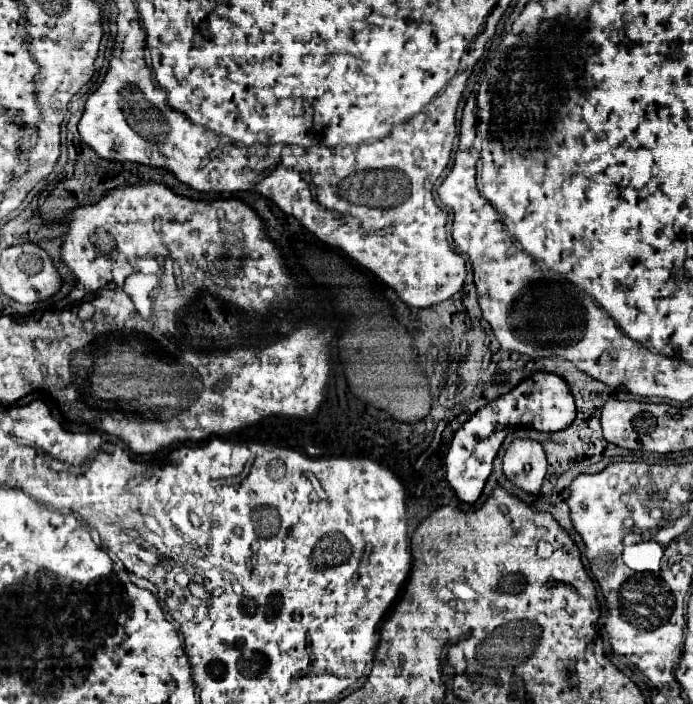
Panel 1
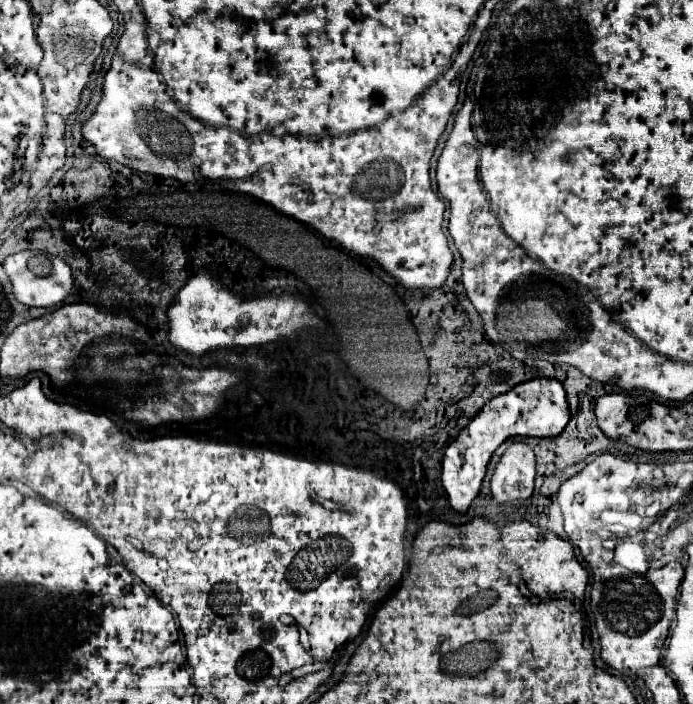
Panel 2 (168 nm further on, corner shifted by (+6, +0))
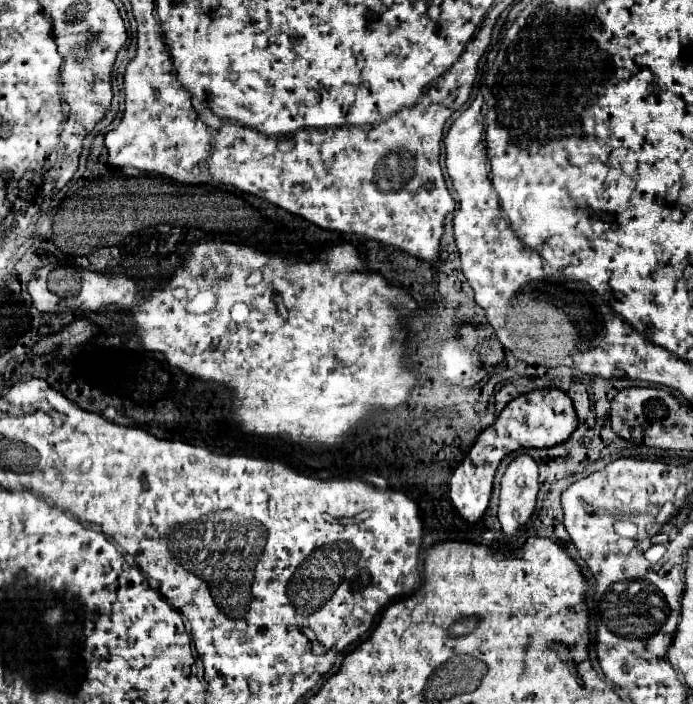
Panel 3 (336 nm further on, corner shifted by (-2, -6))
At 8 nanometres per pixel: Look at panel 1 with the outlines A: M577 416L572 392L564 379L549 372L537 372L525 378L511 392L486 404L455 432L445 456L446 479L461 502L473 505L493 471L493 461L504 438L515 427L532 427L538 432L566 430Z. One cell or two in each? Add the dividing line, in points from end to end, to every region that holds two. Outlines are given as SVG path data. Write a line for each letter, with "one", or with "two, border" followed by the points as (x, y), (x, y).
A: one

